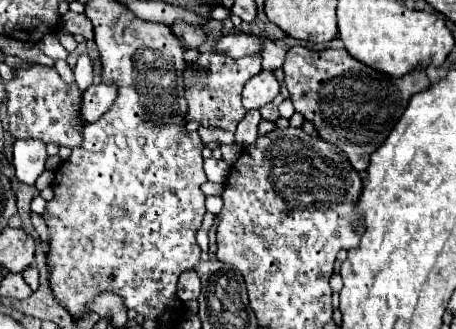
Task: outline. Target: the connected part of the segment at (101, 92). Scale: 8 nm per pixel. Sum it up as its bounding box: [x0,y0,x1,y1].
[80,85,116,125]

